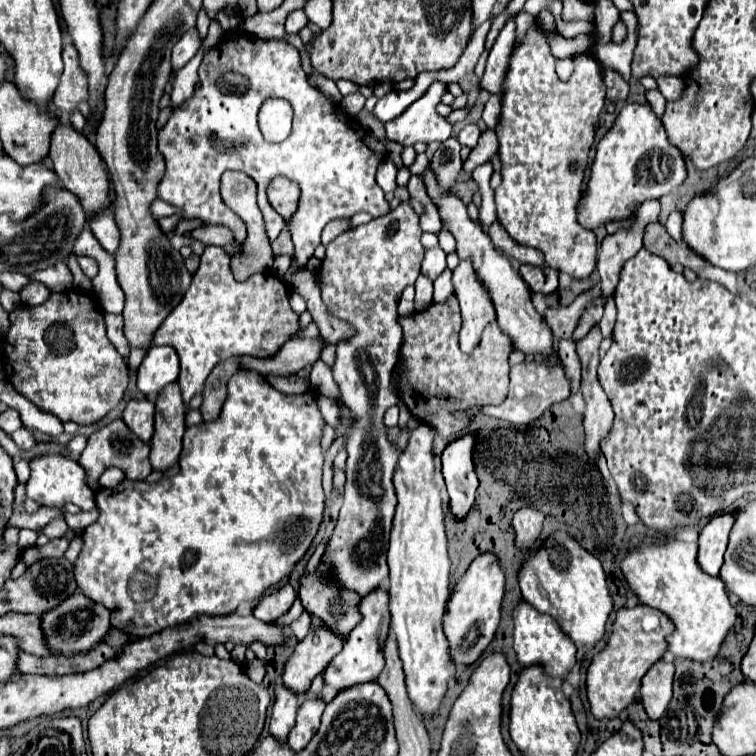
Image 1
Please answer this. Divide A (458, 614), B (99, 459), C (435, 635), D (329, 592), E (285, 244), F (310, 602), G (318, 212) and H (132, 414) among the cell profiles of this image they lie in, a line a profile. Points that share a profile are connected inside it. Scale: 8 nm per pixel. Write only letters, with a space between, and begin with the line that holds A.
A
B
C
D F
E
G
H

